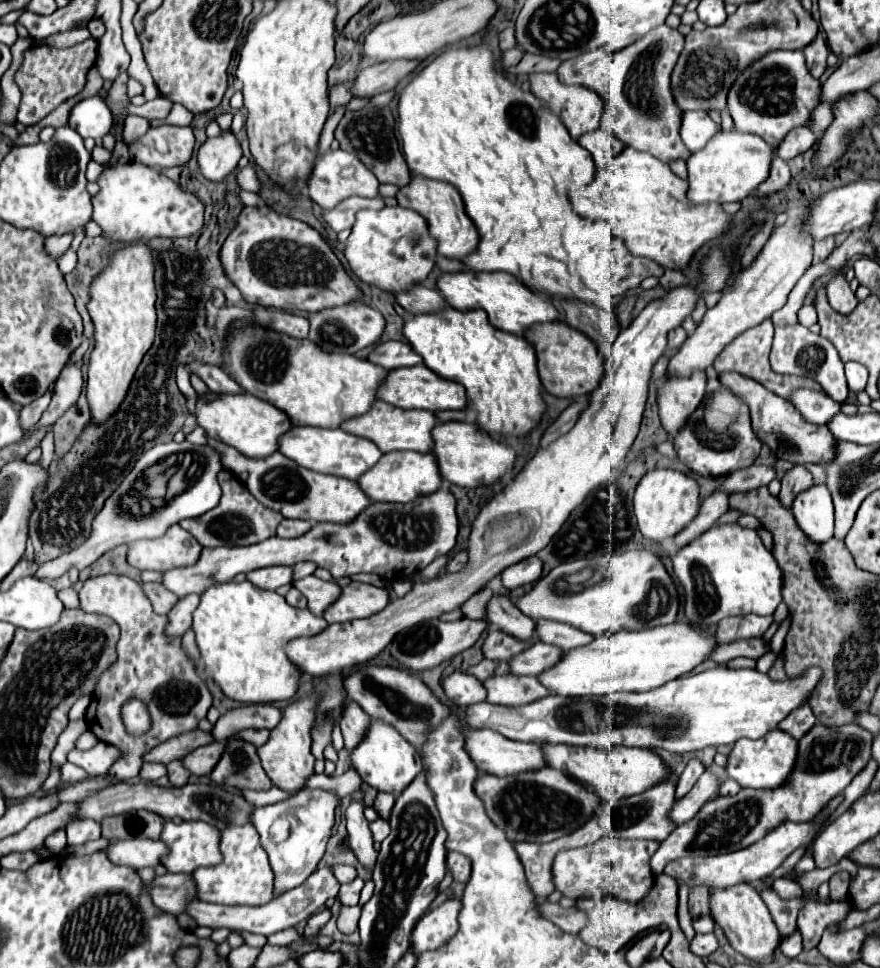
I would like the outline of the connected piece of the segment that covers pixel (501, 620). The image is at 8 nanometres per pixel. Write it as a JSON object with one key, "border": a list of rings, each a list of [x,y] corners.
{"border":[[[492,596],[492,600],[486,606],[486,616],[490,624],[494,624],[498,630],[522,642],[530,642],[536,638],[536,622],[520,614],[514,602],[508,600],[506,596]]]}

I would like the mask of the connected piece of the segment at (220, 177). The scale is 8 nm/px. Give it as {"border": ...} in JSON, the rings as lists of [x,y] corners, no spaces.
{"border":[[[222,132],[218,138],[208,138],[198,150],[198,168],[208,182],[222,184],[234,172],[242,158],[240,144],[232,132]]]}

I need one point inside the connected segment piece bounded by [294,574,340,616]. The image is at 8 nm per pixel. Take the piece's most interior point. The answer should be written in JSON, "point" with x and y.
{"point":[320,594]}

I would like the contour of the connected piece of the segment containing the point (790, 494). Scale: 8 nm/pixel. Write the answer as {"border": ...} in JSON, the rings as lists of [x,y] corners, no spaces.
{"border":[[[794,466],[792,470],[788,470],[782,478],[782,490],[778,494],[780,502],[790,508],[792,506],[792,500],[798,492],[802,492],[804,488],[810,488],[812,486],[812,474],[804,468],[804,466]]]}

